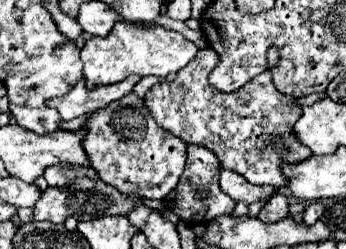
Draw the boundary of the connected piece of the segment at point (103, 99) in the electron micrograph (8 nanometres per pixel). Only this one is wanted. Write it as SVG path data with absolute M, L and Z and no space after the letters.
M129 76L117 84L97 86L93 90L87 90L85 82L79 80L65 96L49 100L49 108L55 108L63 120L73 120L77 116L95 112L117 98L123 98L133 90L137 82L139 82L139 76Z

